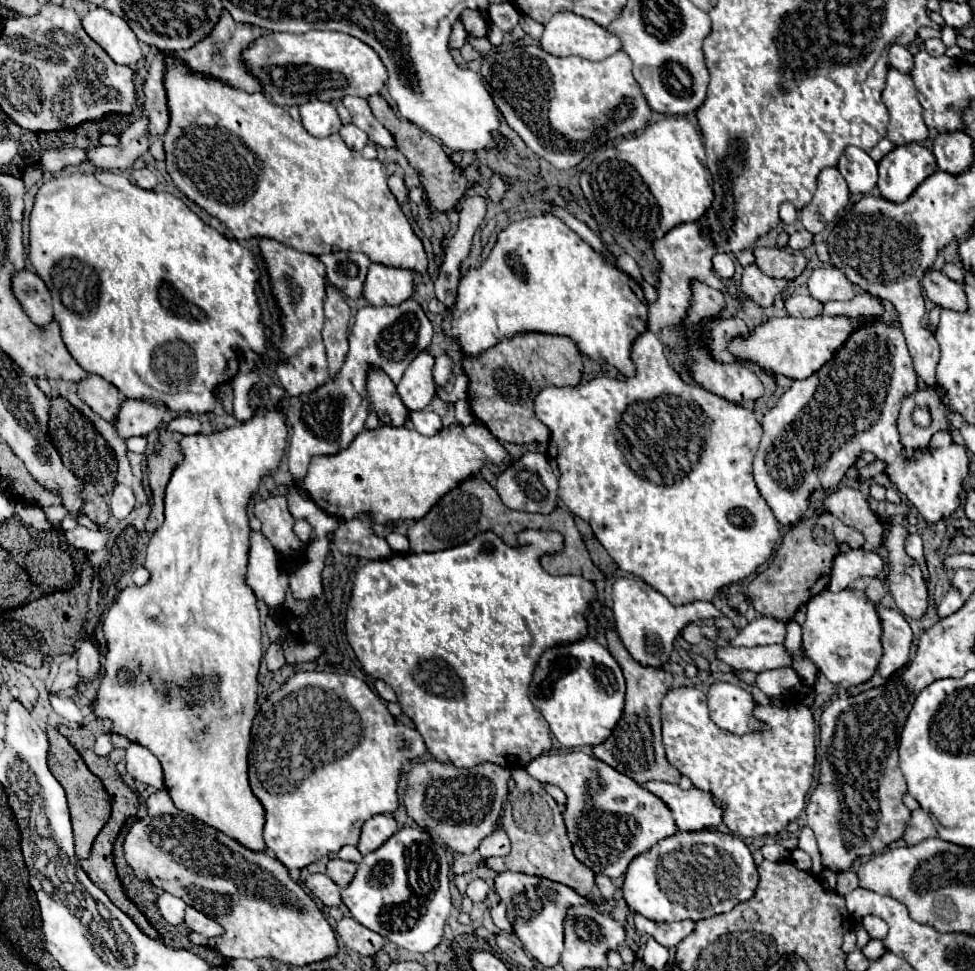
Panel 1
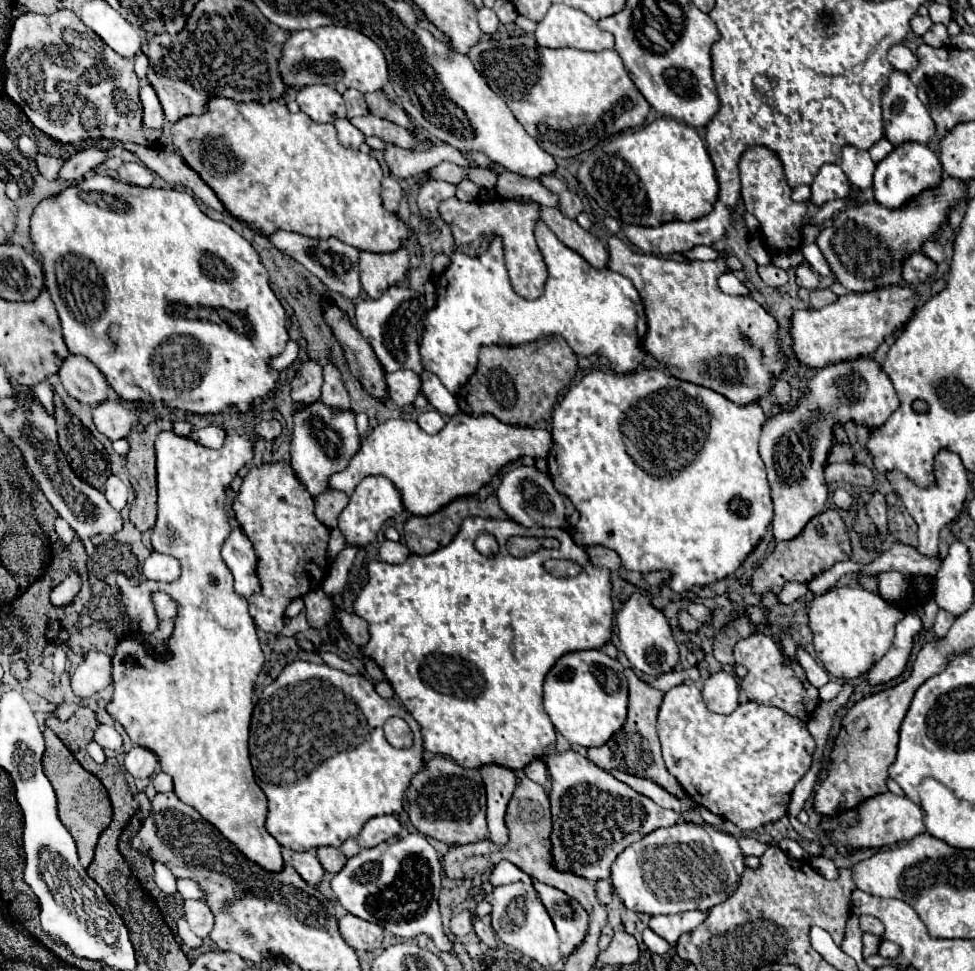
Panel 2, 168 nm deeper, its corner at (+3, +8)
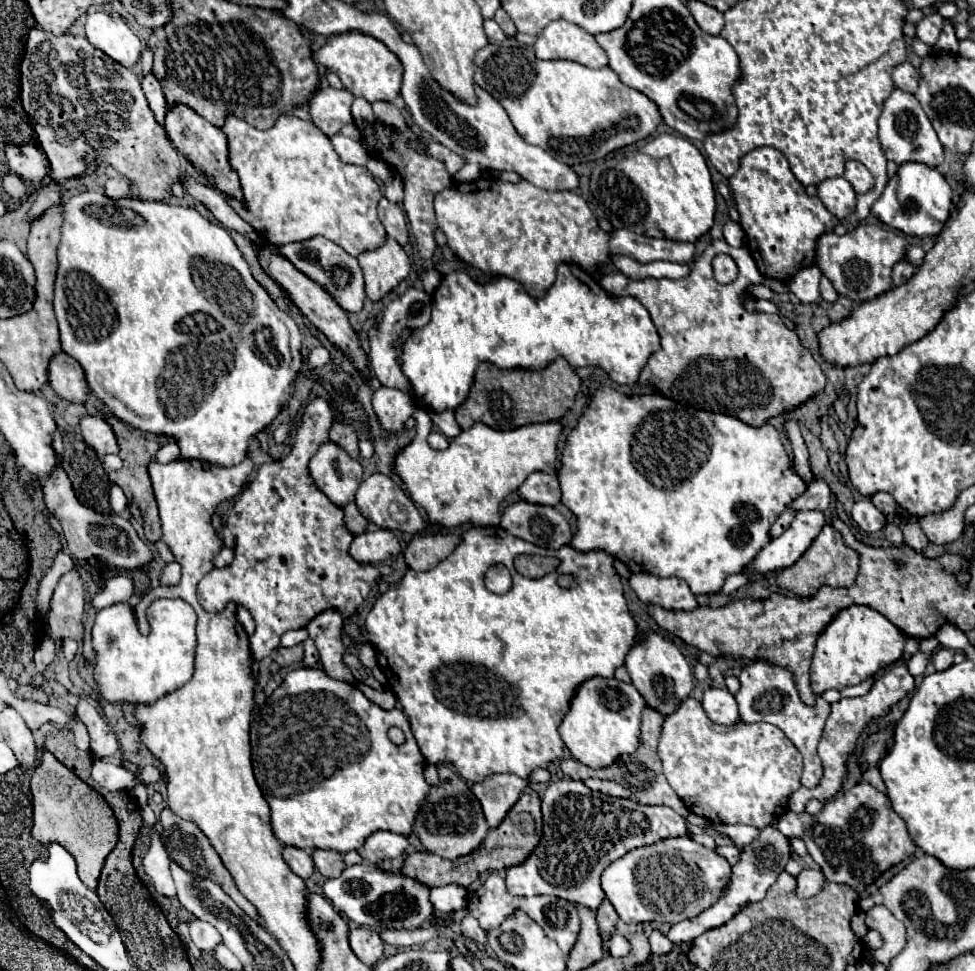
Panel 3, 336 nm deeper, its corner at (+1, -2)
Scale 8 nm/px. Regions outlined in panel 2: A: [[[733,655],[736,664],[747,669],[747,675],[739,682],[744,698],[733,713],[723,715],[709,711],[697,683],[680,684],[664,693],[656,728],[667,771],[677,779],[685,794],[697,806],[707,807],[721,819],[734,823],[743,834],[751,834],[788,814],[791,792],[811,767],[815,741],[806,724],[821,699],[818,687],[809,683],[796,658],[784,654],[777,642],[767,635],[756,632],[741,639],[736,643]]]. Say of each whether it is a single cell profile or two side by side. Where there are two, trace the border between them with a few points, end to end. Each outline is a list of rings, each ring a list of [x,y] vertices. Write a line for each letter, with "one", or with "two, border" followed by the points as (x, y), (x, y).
A: two, border (744, 698), (782, 708), (806, 723)

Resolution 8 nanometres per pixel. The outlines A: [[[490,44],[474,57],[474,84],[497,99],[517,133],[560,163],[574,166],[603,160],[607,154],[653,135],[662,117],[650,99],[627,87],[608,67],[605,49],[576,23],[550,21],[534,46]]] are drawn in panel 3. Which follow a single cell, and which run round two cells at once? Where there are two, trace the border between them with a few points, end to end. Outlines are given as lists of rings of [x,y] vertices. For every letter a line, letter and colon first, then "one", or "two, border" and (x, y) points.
A: two, border (533, 47), (534, 53), (542, 59), (562, 58), (574, 60), (592, 68), (607, 66)

